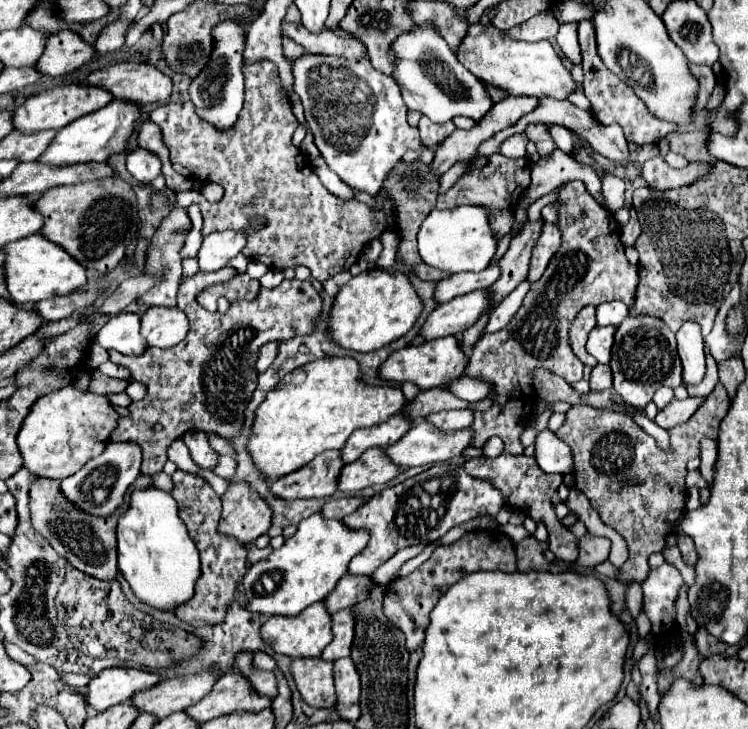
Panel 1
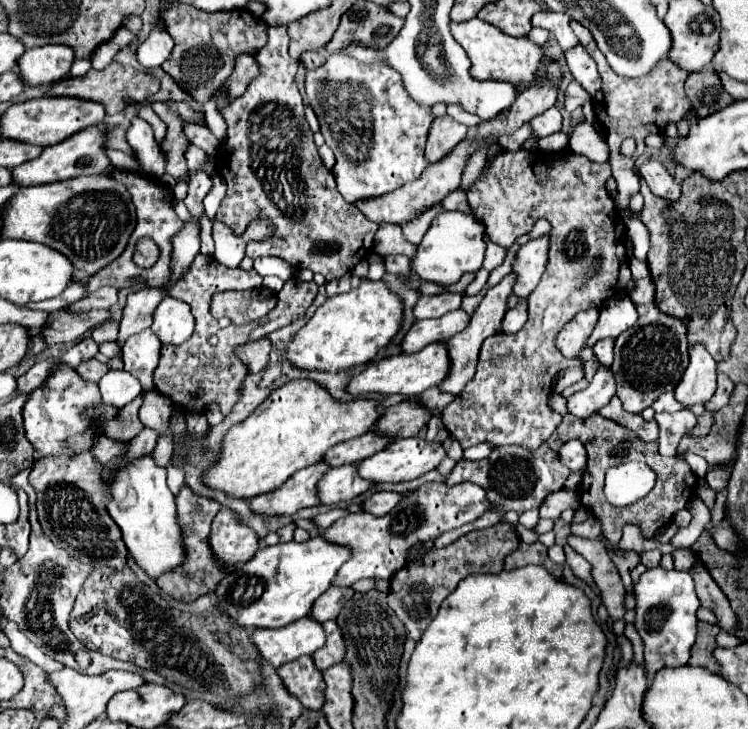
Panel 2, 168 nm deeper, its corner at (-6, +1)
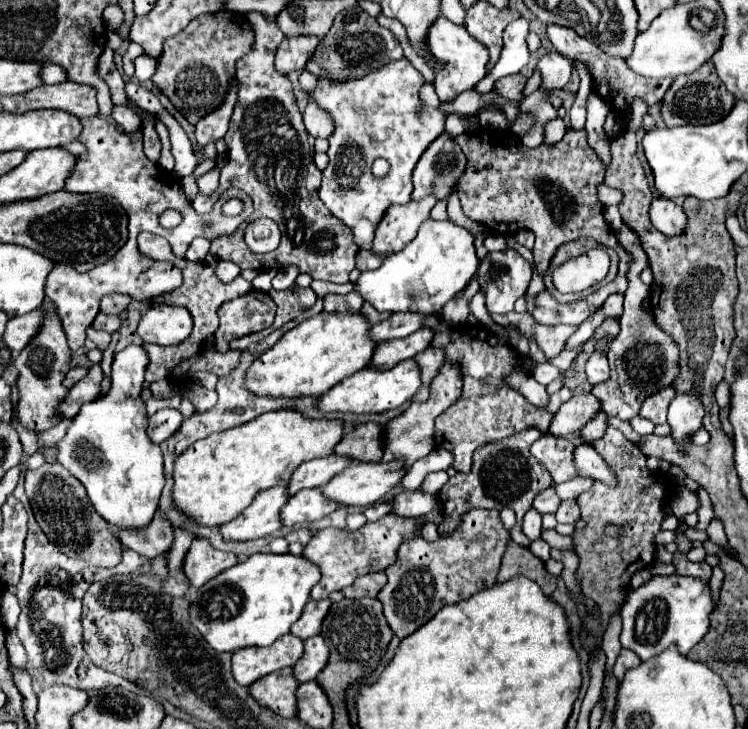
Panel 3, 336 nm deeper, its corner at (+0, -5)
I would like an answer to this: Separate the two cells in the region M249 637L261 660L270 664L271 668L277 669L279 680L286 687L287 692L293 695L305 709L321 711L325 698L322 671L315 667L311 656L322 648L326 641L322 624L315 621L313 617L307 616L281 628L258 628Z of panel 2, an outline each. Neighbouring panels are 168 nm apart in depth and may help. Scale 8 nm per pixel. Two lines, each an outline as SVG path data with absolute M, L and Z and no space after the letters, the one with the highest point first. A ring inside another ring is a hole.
M311 616L281 628L258 628L249 637L261 660L277 670L289 661L312 656L326 641L322 624Z
M311 656L299 657L281 665L277 670L279 680L290 695L305 709L319 712L324 701L322 671L319 671Z

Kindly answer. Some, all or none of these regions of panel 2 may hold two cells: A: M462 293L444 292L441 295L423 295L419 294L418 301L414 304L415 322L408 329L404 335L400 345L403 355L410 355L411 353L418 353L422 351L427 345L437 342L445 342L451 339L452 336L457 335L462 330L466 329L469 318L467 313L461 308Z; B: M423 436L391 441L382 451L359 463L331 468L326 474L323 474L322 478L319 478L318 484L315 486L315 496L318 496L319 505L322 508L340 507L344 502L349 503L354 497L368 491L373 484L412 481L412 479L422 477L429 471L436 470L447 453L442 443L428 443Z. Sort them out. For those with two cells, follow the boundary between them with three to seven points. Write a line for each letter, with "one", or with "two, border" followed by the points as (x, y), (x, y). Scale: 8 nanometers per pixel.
A: two, border (460, 308), (450, 310), (440, 316), (415, 320)
B: two, border (358, 463), (355, 466), (355, 471), (362, 479), (368, 480), (372, 484)

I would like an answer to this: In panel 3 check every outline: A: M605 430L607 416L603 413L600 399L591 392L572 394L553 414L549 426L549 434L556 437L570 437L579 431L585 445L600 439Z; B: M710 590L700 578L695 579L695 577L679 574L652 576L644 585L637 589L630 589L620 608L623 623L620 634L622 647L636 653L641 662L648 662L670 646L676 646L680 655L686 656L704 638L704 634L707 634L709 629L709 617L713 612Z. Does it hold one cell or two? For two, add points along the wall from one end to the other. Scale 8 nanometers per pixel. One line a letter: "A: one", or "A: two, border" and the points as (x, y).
A: two, border (602, 412), (599, 411), (586, 422), (580, 428), (580, 431)
B: one

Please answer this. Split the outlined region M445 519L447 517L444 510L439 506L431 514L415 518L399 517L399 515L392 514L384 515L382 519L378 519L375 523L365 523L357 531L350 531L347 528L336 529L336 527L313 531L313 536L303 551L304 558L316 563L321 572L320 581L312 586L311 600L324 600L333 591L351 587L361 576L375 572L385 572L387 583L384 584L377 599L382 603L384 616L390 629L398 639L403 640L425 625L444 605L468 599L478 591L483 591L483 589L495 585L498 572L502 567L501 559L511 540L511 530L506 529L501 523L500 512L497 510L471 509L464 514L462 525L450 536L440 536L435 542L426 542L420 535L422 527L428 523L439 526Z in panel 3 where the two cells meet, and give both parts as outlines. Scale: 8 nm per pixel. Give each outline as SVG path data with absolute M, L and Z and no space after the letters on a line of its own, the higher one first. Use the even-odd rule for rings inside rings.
M439 506L431 514L415 518L399 517L399 515L392 514L384 515L375 523L365 523L357 531L350 531L347 528L336 529L336 527L313 531L313 536L303 551L304 558L316 563L321 572L320 581L312 586L311 600L324 600L333 591L351 587L361 576L385 572L385 569L396 563L401 543L419 536L422 527L426 524L434 523L439 526L445 519L447 517L444 510Z
M471 509L464 514L462 525L450 536L440 536L435 542L426 542L421 535L400 544L397 561L385 569L387 583L384 584L378 598L390 629L398 639L405 639L427 623L444 605L454 604L468 599L471 595L492 587L497 582L497 575L502 567L501 559L511 540L511 530L501 523L497 510Z

